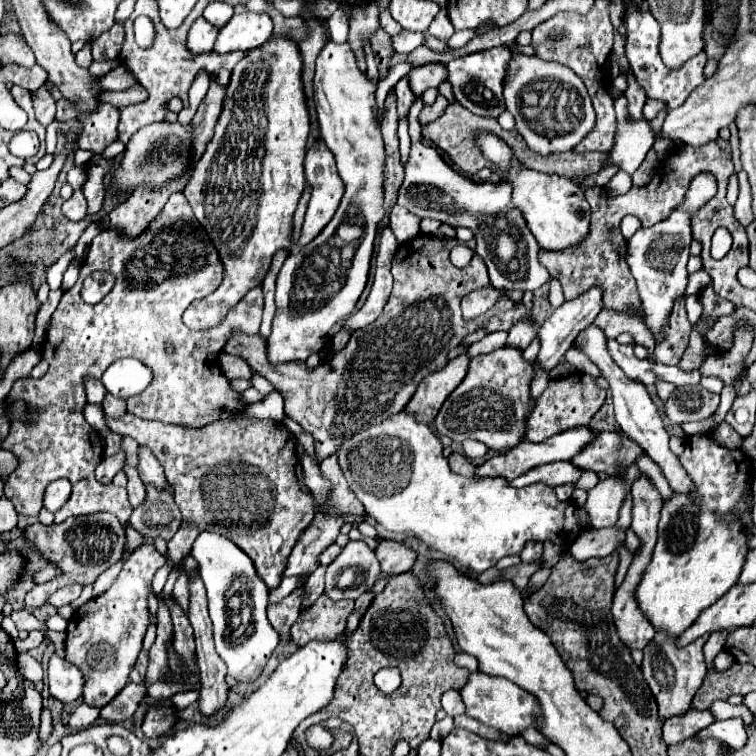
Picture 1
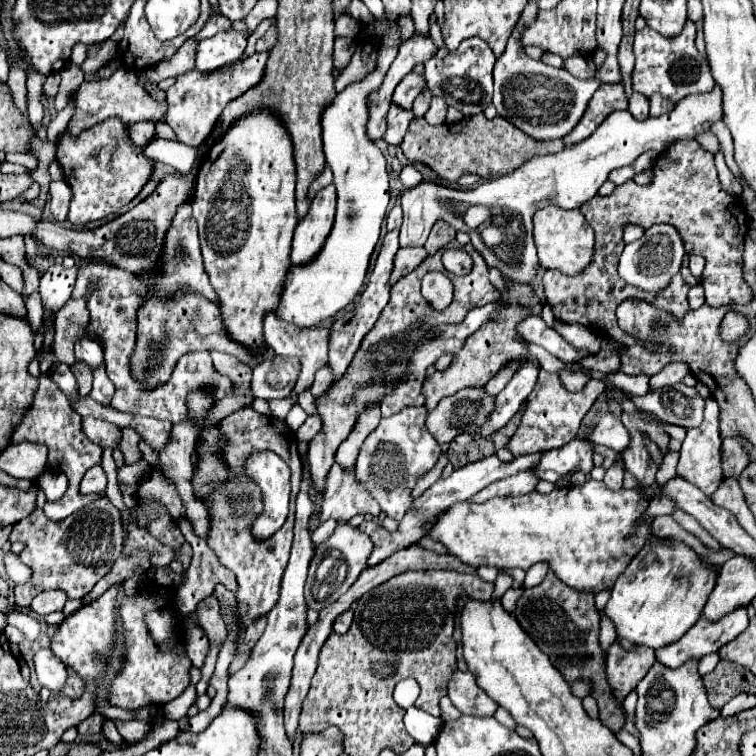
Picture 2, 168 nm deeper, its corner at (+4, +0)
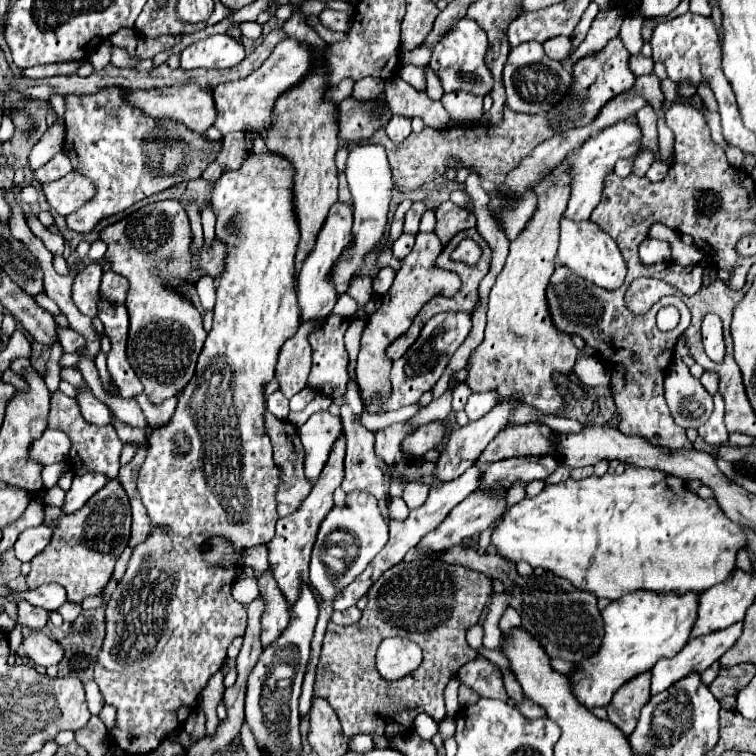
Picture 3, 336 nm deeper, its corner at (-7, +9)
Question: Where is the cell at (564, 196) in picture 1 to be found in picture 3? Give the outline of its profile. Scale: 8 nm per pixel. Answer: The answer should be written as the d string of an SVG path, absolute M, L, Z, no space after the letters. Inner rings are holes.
M562 216L558 260L564 266L568 266L572 272L576 272L580 278L594 282L596 286L602 286L608 290L614 290L616 286L620 286L626 276L626 266L624 266L624 260L620 256L616 242L604 230L600 230L600 226L594 224L592 220L574 222L574 220Z

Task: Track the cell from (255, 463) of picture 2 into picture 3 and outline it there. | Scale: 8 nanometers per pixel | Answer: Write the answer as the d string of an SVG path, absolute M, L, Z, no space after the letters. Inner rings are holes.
M250 152L248 158L242 162L242 166L238 170L230 170L224 172L212 188L212 212L216 214L216 238L224 244L226 248L226 256L224 256L224 272L220 276L218 288L216 288L216 306L214 306L214 324L212 330L208 332L206 344L200 352L198 358L198 366L196 372L192 376L192 380L188 382L188 386L184 388L180 400L178 400L178 408L176 414L172 416L170 424L154 430L148 438L148 454L146 460L140 468L140 476L138 476L138 492L142 496L142 502L148 510L148 516L152 520L152 524L156 526L154 532L150 534L150 538L142 544L138 544L134 548L134 554L128 562L128 570L124 574L124 578L118 582L118 588L114 590L108 608L106 608L106 640L102 644L102 650L98 654L98 662L94 666L94 682L98 684L106 704L112 704L118 708L118 720L116 720L116 728L110 730L110 740L112 744L120 746L126 754L144 754L148 750L154 750L160 742L160 738L166 738L168 732L182 728L182 724L186 722L188 714L198 706L198 696L202 692L202 688L206 686L208 678L220 670L220 666L224 664L226 658L226 650L232 644L232 640L236 636L242 636L246 630L246 610L242 604L238 604L232 594L230 588L236 580L236 570L232 568L230 560L222 560L214 566L206 564L202 560L202 544L204 540L208 540L210 536L226 536L228 540L234 542L236 548L246 548L246 546L254 546L254 544L262 544L262 542L270 542L274 538L274 528L276 528L276 520L278 520L278 486L282 484L282 468L276 466L274 462L274 452L272 452L272 444L268 434L264 434L264 422L262 422L262 414L266 410L266 400L264 400L264 384L270 382L274 378L274 366L276 366L276 358L278 352L282 348L282 344L292 338L300 326L300 306L298 306L298 294L296 294L296 270L294 270L294 256L296 256L296 248L300 242L300 226L298 226L298 218L296 218L296 206L294 206L294 166L288 158L274 154L274 152L264 152L264 154L254 154ZM176 434L186 434L190 438L190 452L188 454L178 454L176 452L176 442L174 436ZM168 526L170 530L164 532L162 528Z

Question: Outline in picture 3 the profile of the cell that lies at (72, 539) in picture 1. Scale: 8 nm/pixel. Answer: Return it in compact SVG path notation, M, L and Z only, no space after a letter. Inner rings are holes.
M116 478L110 480L80 510L72 514L66 514L52 504L44 504L44 524L54 526L54 534L50 544L36 558L32 558L32 570L26 576L28 588L56 582L66 588L68 600L78 604L86 596L102 592L114 572L116 560L128 546L130 522L130 502Z

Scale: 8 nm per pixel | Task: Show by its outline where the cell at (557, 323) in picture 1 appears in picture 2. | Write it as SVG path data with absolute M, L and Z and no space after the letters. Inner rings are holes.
M537 361L525 363L521 367L521 371L517 369L513 379L507 383L507 387L495 397L495 409L491 411L489 421L483 423L483 429L479 431L479 437L489 437L509 423L509 419L521 409L521 405L529 397L531 389L535 387L537 373L539 373L539 363Z

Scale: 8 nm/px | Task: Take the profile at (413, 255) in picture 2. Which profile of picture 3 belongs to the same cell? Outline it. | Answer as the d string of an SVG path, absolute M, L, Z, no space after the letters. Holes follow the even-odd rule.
M416 234L416 244L414 250L402 260L400 272L394 278L394 284L390 286L388 294L384 296L382 306L368 318L368 324L362 332L362 344L360 344L360 354L356 362L356 376L358 376L358 386L364 398L364 410L370 414L384 414L380 406L380 398L390 398L390 368L392 362L386 358L384 350L398 338L402 336L408 326L412 324L414 314L434 296L442 294L446 298L454 298L456 292L460 290L462 282L455 272L436 268L436 256L442 250L442 242L438 240L436 234Z

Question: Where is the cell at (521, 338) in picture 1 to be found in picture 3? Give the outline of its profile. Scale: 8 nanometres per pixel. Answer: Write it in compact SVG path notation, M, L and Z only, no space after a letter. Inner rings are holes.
M676 358L666 370L664 394L670 406L672 418L682 428L702 426L714 410L712 396L706 392L700 380L690 374L688 366L684 366L680 358Z

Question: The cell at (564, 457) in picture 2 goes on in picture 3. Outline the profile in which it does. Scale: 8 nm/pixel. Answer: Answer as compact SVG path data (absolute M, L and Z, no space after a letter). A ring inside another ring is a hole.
M544 454L544 456L522 456L522 458L508 458L508 460L498 460L498 462L492 462L488 466L488 474L484 474L484 482L480 484L480 488L484 486L492 486L496 482L502 482L506 488L512 486L512 482L516 480L524 480L524 482L532 482L532 480L544 480L548 478L552 472L556 472L562 464L562 460L556 456L556 454Z

